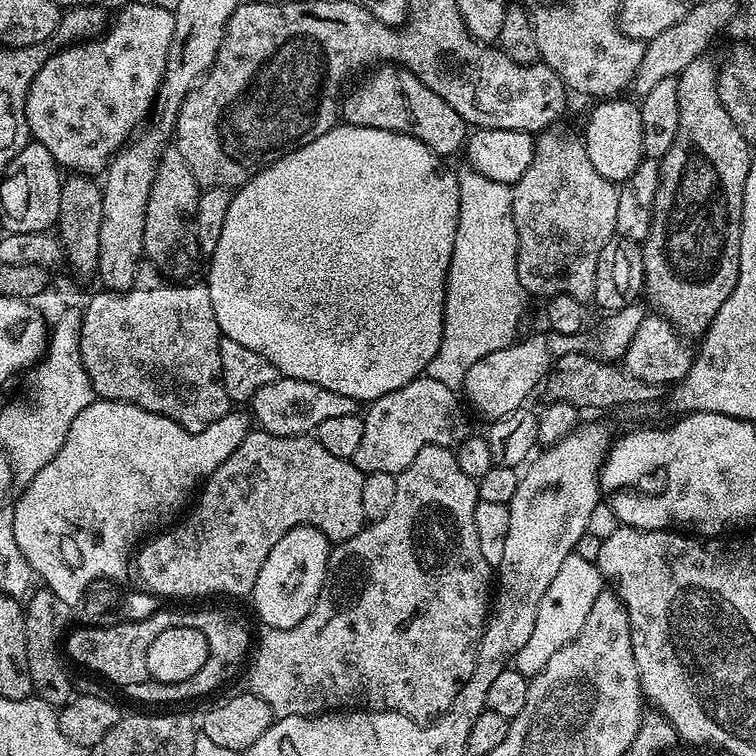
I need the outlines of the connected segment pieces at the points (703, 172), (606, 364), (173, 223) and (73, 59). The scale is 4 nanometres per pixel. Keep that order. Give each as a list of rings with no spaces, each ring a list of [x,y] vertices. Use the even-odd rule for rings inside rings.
[[[705,54],[694,58],[694,62],[690,62],[690,66],[686,66],[686,70],[682,70],[676,77],[676,85],[678,86],[678,134],[674,134],[674,146],[670,146],[670,150],[666,150],[666,154],[659,161],[658,194],[654,194],[652,218],[648,222],[648,236],[642,241],[644,250],[642,254],[642,262],[644,263],[643,295],[648,296],[649,301],[647,300],[647,303],[650,305],[651,311],[655,315],[669,320],[677,332],[685,338],[703,337],[705,330],[712,325],[714,314],[718,314],[722,302],[726,302],[726,298],[730,298],[730,294],[734,294],[734,286],[738,282],[738,270],[740,269],[742,194],[746,190],[746,174],[750,170],[750,162],[754,159],[753,153],[748,153],[750,142],[740,133],[738,126],[734,126],[734,118],[730,118],[730,114],[726,114],[726,106],[722,106],[722,98],[718,98],[718,90],[716,89],[718,64],[717,61],[712,61],[710,57],[711,55]]]
[[[585,352],[563,354],[554,362],[551,370],[545,374],[542,383],[542,392],[549,397],[549,401],[558,403],[569,403],[570,406],[585,410],[585,408],[624,408],[627,404],[648,404],[651,400],[656,400],[660,395],[665,395],[666,388],[662,384],[651,384],[642,382],[642,378],[634,378],[629,372],[624,371],[619,363],[599,360],[588,356]]]
[[[175,146],[165,148],[156,168],[150,198],[146,202],[146,230],[144,231],[144,254],[147,263],[155,264],[165,277],[184,282],[202,260],[198,238],[194,230],[194,218],[198,210],[198,198],[202,189],[196,183],[188,165],[188,157]]]
[[[136,2],[126,5],[117,16],[115,13],[110,27],[99,38],[53,51],[34,82],[28,84],[29,137],[46,146],[61,169],[76,174],[103,173],[142,122],[147,121],[173,38],[173,9]]]

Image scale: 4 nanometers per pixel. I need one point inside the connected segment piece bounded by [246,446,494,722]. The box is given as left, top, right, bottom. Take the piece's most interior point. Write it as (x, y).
(396, 627)

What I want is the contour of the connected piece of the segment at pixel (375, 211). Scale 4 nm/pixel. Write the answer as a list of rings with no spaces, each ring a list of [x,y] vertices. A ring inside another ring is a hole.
[[[340,122],[335,128],[326,130],[322,138],[314,138],[314,142],[306,142],[306,146],[287,152],[262,169],[254,179],[235,189],[230,210],[226,210],[222,238],[218,238],[218,246],[210,257],[209,264],[212,265],[206,277],[221,337],[262,354],[262,358],[266,358],[266,362],[270,362],[280,376],[326,386],[326,390],[334,390],[334,394],[346,394],[346,398],[354,398],[357,402],[377,400],[382,398],[382,394],[390,394],[390,390],[398,390],[398,386],[406,386],[406,382],[425,375],[442,342],[448,267],[454,250],[460,205],[460,183],[456,181],[456,172],[444,164],[447,163],[425,144],[418,142],[418,138]]]

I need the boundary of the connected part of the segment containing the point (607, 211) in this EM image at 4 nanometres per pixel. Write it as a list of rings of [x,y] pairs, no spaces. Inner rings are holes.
[[[553,126],[535,137],[536,153],[534,158],[530,162],[526,174],[522,174],[522,178],[517,184],[511,185],[514,230],[518,234],[518,254],[516,255],[518,282],[522,282],[524,291],[532,298],[536,298],[536,296],[547,298],[549,296],[557,296],[558,294],[570,294],[570,298],[578,298],[588,302],[592,300],[592,295],[594,294],[594,274],[598,270],[598,254],[602,254],[602,246],[606,246],[606,242],[610,242],[610,238],[616,235],[618,188],[613,181],[602,178],[602,174],[598,174],[598,170],[594,170],[593,164],[590,163],[590,154],[586,154],[583,139],[577,133],[575,136],[572,132],[559,132],[558,129],[559,127]]]

